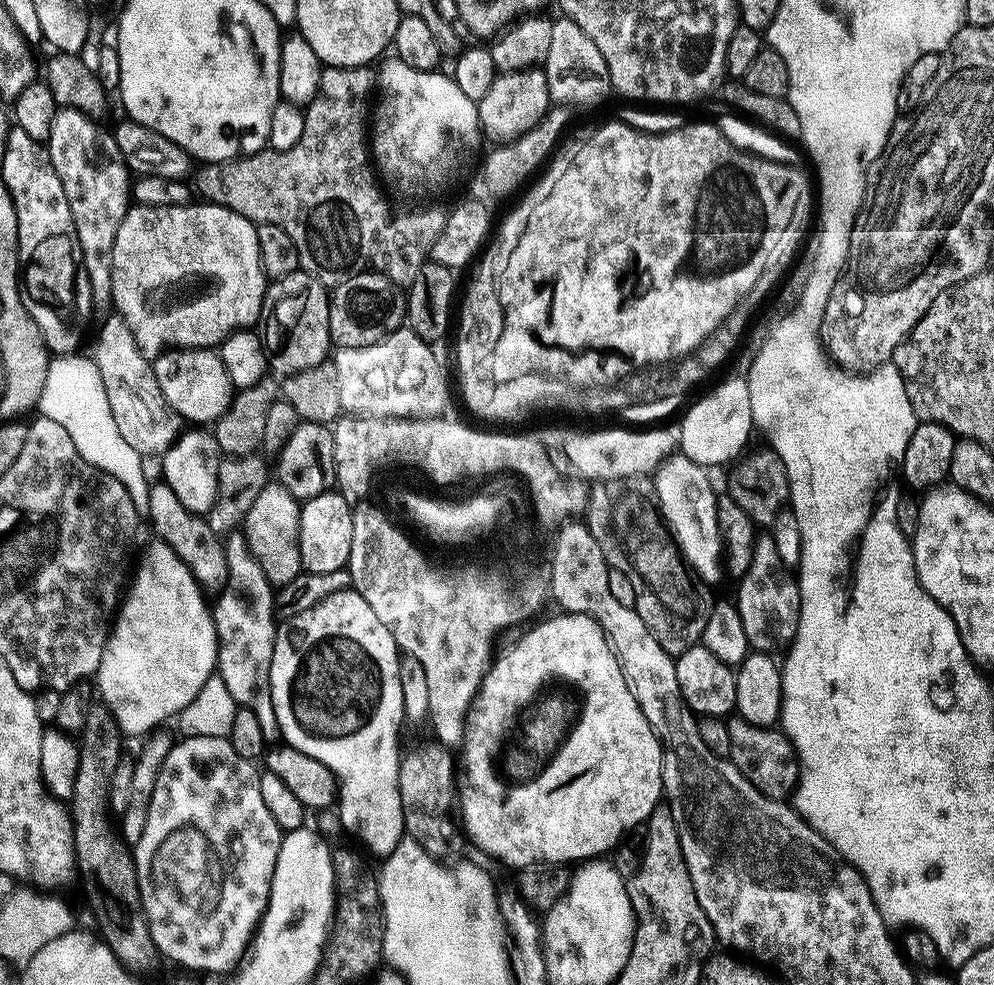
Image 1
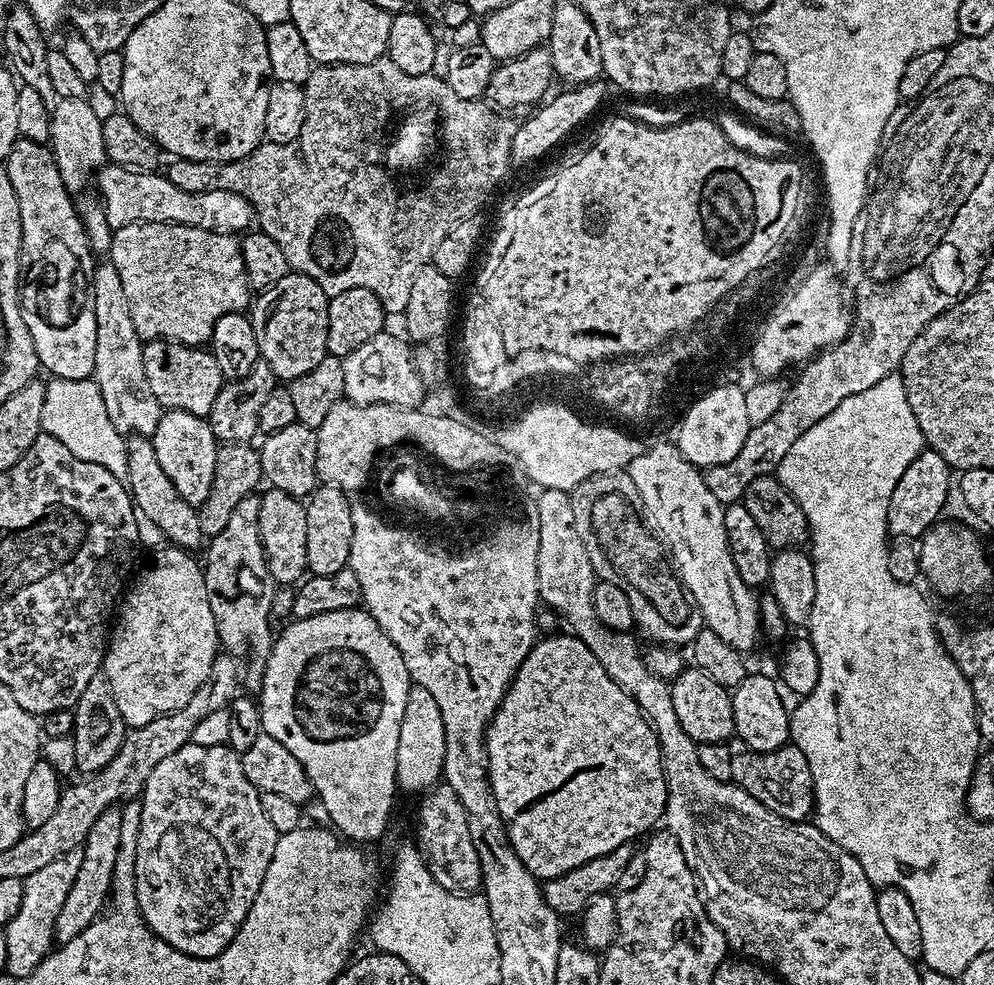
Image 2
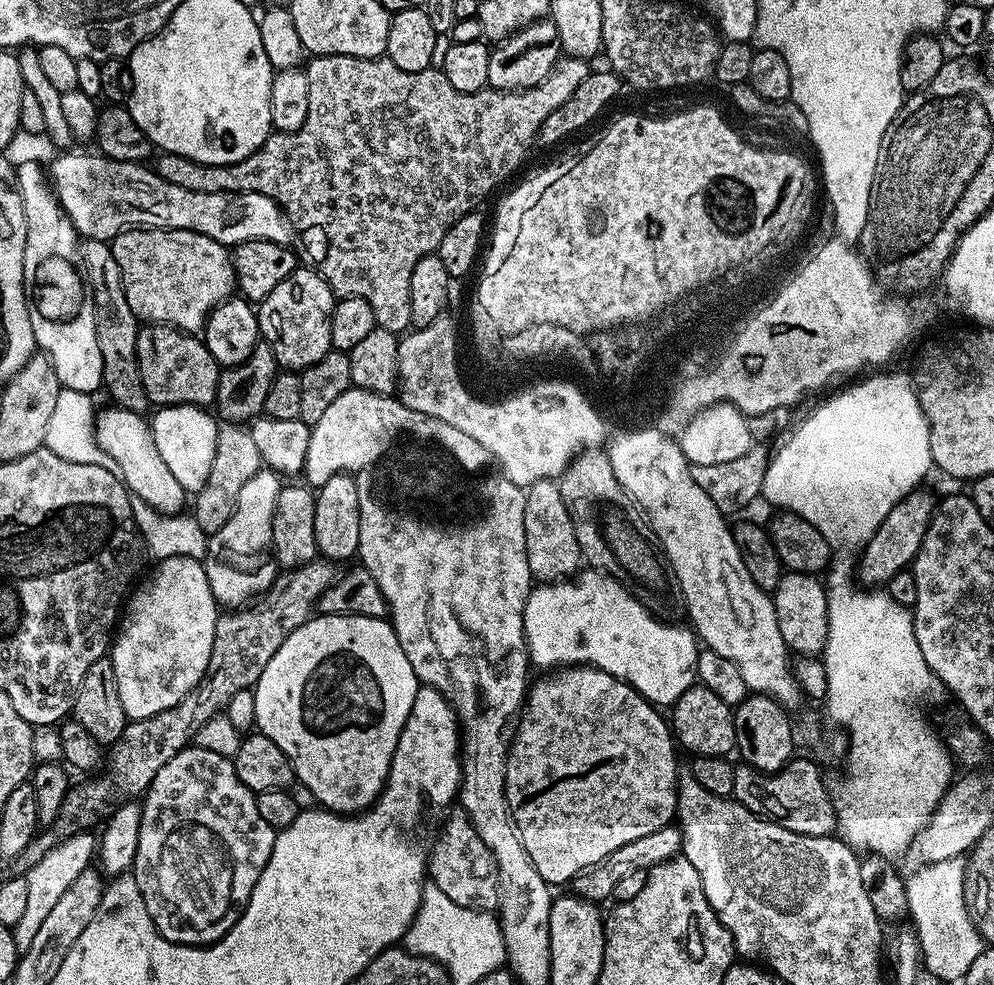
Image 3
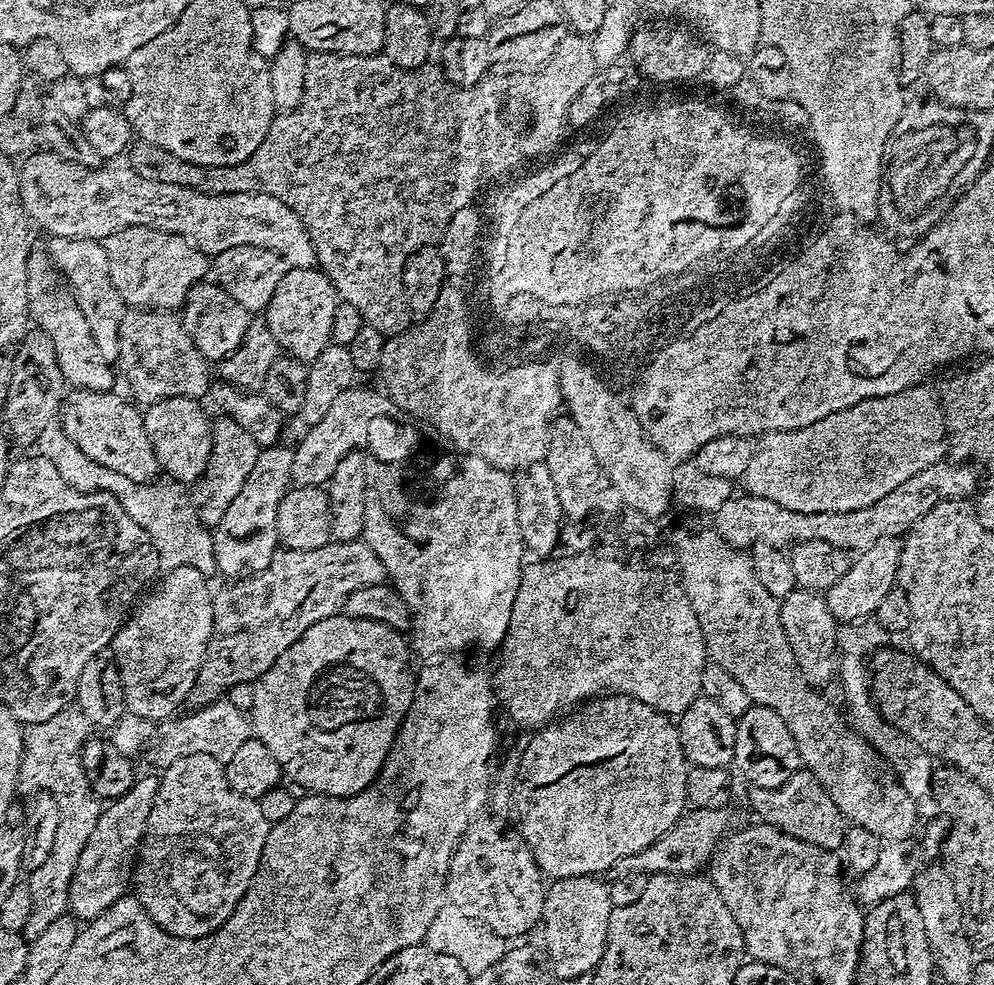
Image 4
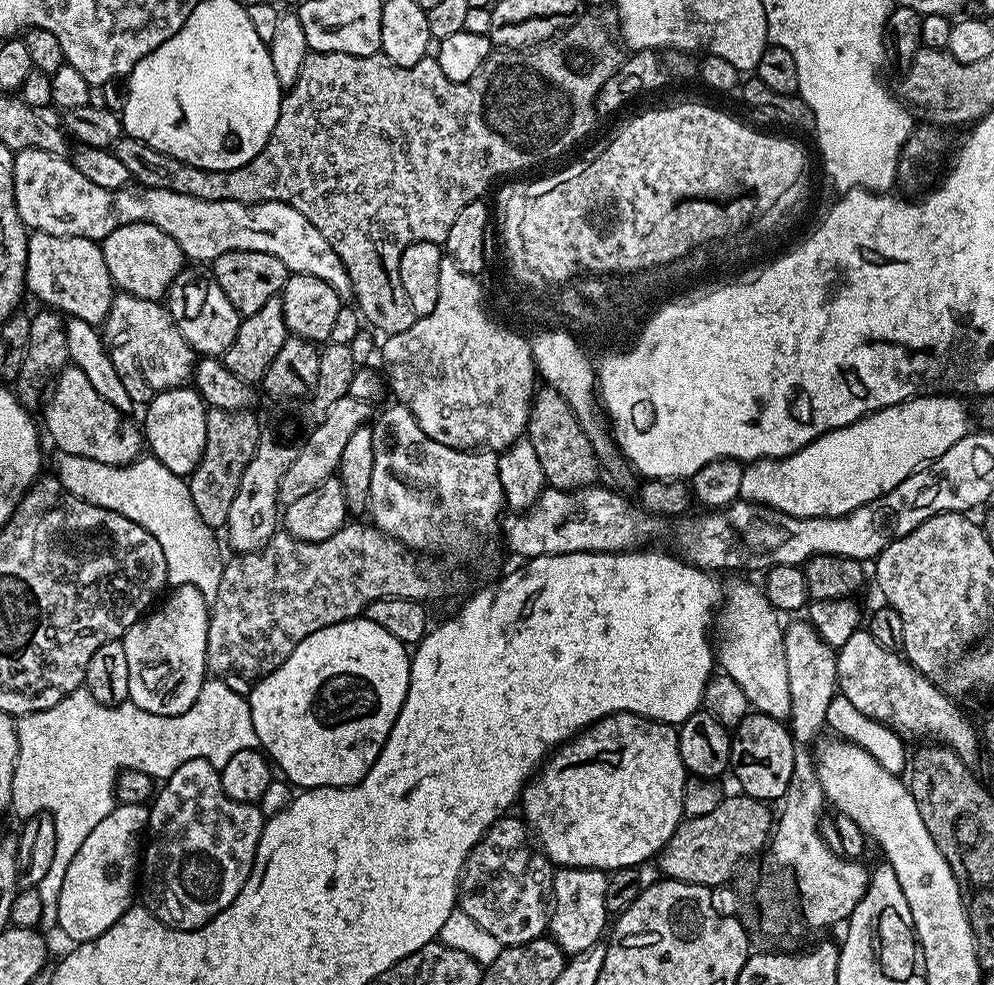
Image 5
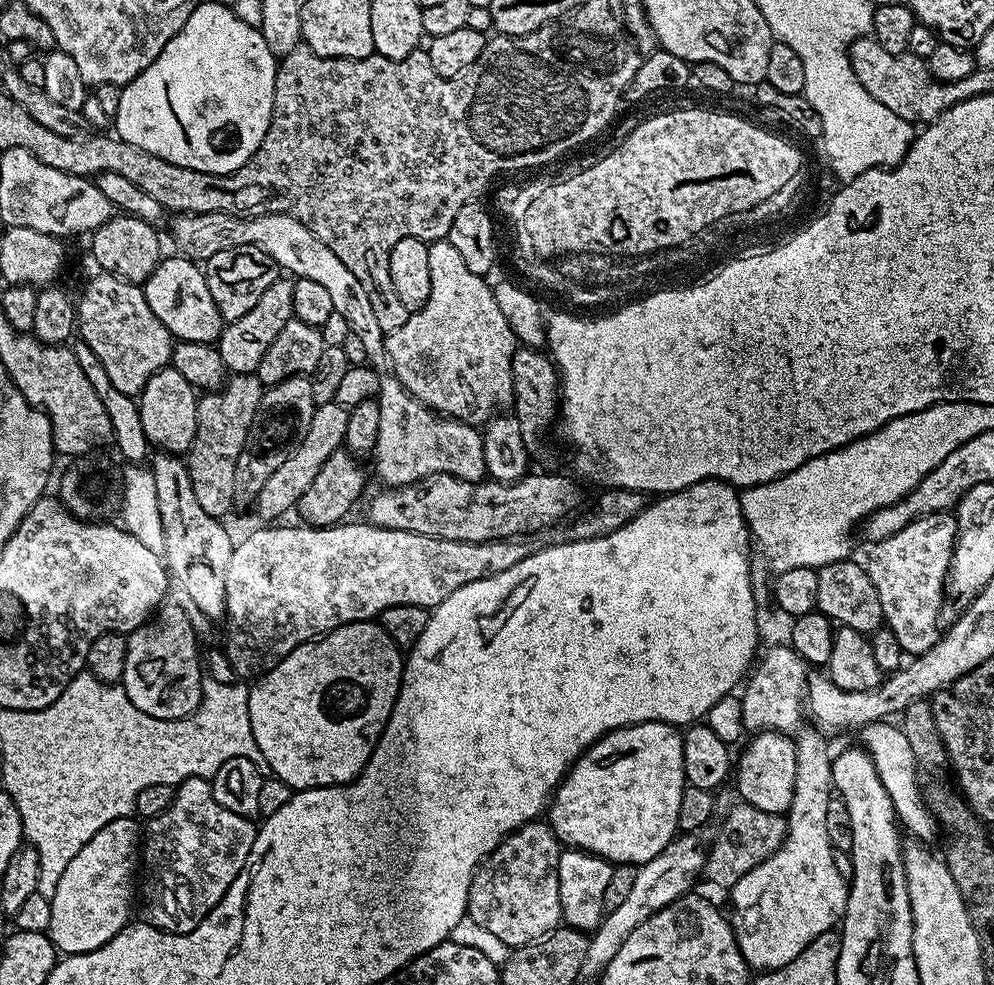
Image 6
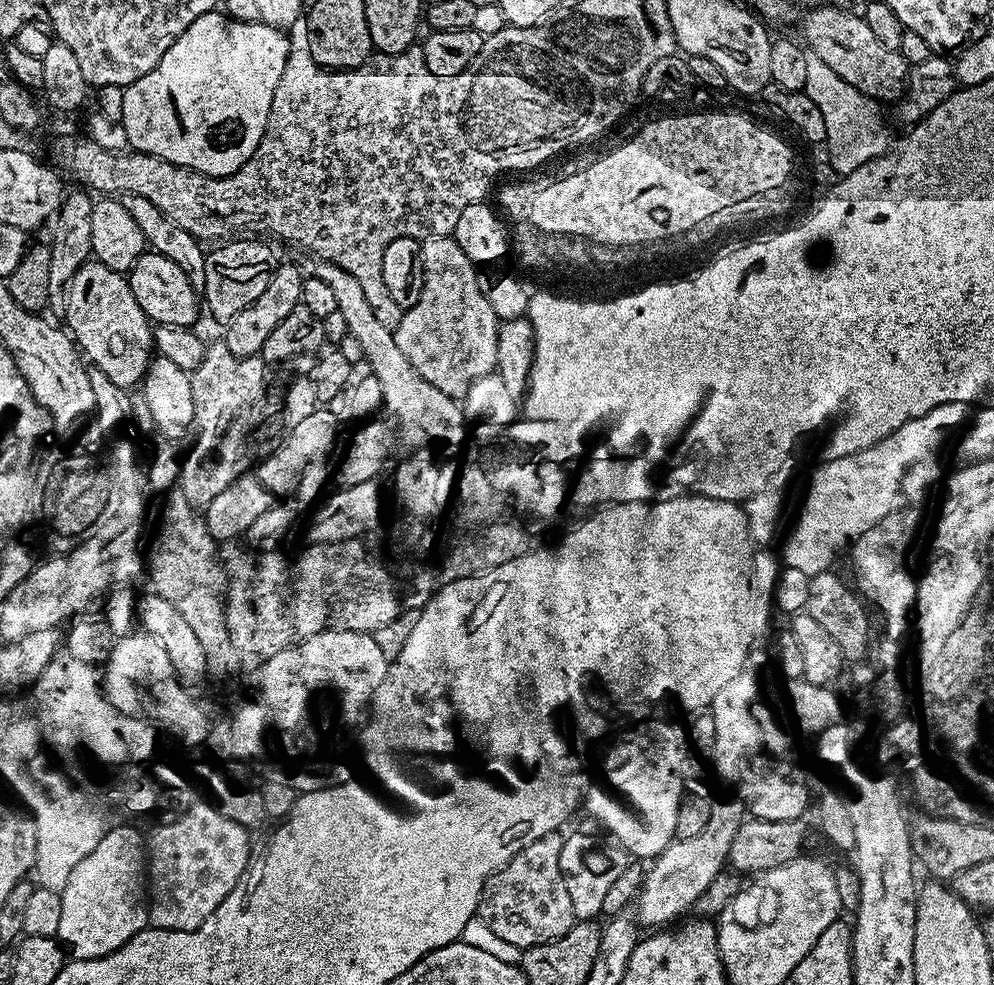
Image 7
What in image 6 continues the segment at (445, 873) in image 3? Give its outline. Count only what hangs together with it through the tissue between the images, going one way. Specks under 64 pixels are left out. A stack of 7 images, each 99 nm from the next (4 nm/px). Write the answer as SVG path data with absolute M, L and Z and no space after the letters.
M544 822L524 824L509 836L505 836L500 845L488 853L476 869L470 886L466 914L474 918L478 926L490 930L490 934L495 934L499 940L506 942L509 949L520 948L524 944L544 939L549 932L556 931L562 924L562 902L558 894L558 862L561 851L560 841L552 833L551 827Z

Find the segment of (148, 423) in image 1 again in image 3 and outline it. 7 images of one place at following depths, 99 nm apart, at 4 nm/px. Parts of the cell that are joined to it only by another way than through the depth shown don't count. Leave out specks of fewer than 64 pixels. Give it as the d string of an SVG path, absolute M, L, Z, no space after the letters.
M80 240L80 260L84 264L84 275L92 287L94 298L94 322L98 350L102 350L102 370L104 371L103 387L112 395L111 403L126 410L147 413L150 401L142 386L142 378L136 369L136 334L138 321L122 286L122 274L118 262L112 253L111 243L107 240Z

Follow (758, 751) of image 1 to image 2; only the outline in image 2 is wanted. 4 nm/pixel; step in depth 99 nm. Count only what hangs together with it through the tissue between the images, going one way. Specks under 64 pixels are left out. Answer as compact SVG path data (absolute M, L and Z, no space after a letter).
M739 738L727 741L727 745L732 755L730 758L731 783L746 790L746 794L758 798L758 802L762 802L766 810L787 820L804 822L813 815L814 797L810 762L806 762L806 754L802 754L798 745L789 742L773 752L755 752Z

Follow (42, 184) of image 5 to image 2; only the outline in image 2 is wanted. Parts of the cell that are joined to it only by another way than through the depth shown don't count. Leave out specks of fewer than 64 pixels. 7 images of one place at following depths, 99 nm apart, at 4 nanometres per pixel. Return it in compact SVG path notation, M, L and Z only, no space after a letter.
M108 162L100 169L94 184L95 187L100 187L99 199L114 230L124 224L134 224L138 220L153 220L163 224L185 224L195 228L240 234L251 229L254 224L254 209L246 198L226 190L178 190L178 186L174 186L174 182L170 182L164 174L120 168L117 164Z

